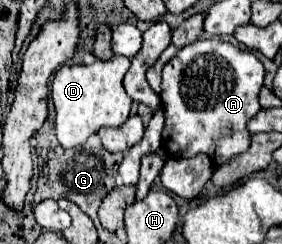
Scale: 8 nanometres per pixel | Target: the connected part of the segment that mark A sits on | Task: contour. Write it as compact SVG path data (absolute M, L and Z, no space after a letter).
M198 39L192 45L180 49L162 71L162 111L164 111L164 131L162 147L172 159L188 159L196 155L208 155L216 167L230 163L236 155L250 149L250 133L246 123L260 111L260 89L264 85L264 65L252 51L242 51L232 43L222 39Z

